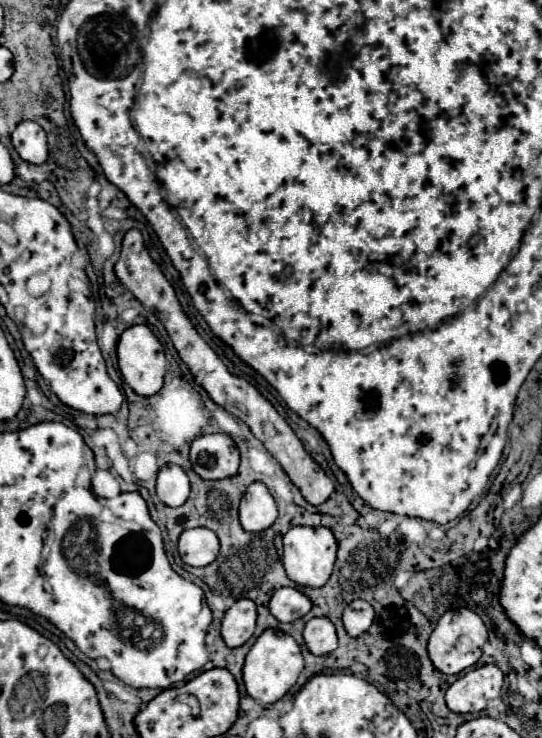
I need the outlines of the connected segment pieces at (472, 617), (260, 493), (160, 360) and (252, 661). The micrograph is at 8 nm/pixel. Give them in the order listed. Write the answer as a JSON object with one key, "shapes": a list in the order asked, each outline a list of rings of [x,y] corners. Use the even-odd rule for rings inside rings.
{"shapes":[[[[457,608],[445,612],[439,618],[427,648],[429,648],[429,658],[437,670],[441,670],[443,674],[459,674],[465,668],[471,668],[481,658],[485,642],[487,642],[487,628],[483,620],[469,608]]],[[[253,482],[239,506],[239,520],[247,532],[261,532],[269,528],[277,518],[277,506],[263,482]]],[[[137,324],[137,326],[129,326],[121,336],[119,336],[119,344],[117,344],[117,358],[119,358],[119,370],[123,374],[123,378],[127,380],[127,384],[141,396],[151,396],[157,394],[163,386],[163,376],[167,370],[167,360],[165,360],[165,352],[161,342],[155,338],[155,334],[151,332],[149,326],[145,324]]],[[[267,628],[257,638],[257,642],[253,644],[253,648],[249,650],[249,654],[245,658],[243,682],[245,682],[247,694],[251,698],[255,698],[263,704],[271,704],[289,692],[289,688],[297,682],[301,670],[303,670],[303,654],[301,654],[299,644],[293,640],[293,636],[285,634],[277,628]]]]}

